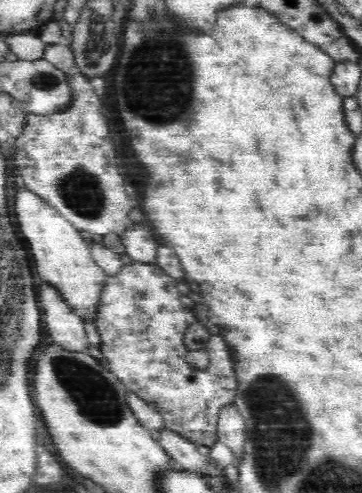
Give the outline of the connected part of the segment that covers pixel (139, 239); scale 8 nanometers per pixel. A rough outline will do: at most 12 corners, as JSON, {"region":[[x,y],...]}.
{"region":[[148,225],[120,236],[133,263],[156,264],[160,243]]}

